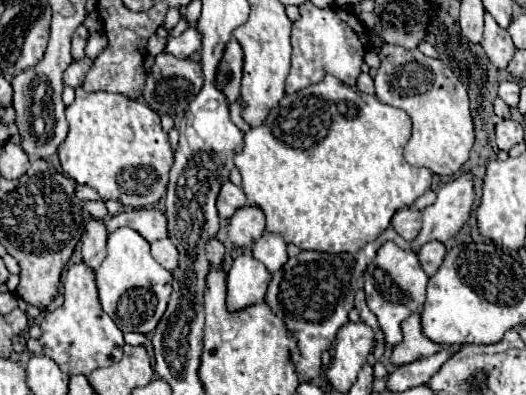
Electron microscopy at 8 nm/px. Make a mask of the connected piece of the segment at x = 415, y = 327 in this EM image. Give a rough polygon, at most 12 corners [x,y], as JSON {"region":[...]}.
{"region":[[419,313],[403,325],[391,363],[407,365],[443,349],[421,331]]}

